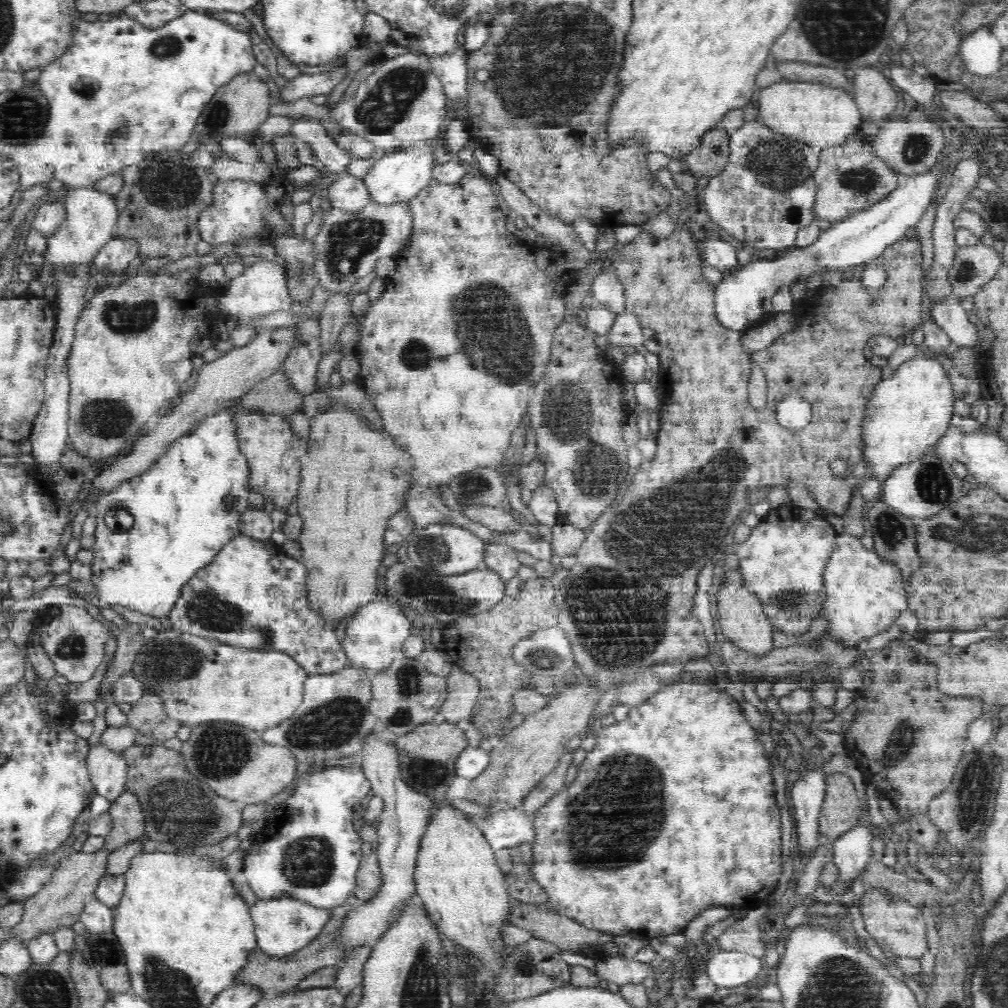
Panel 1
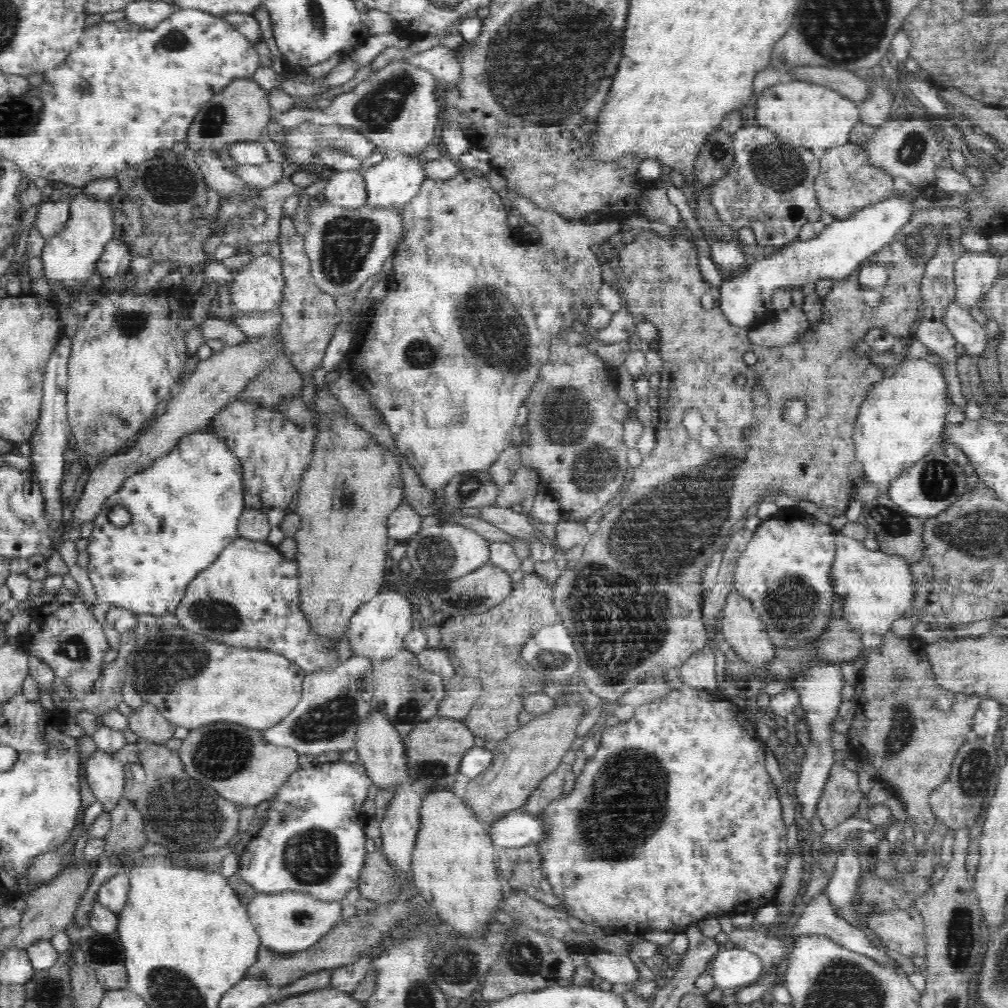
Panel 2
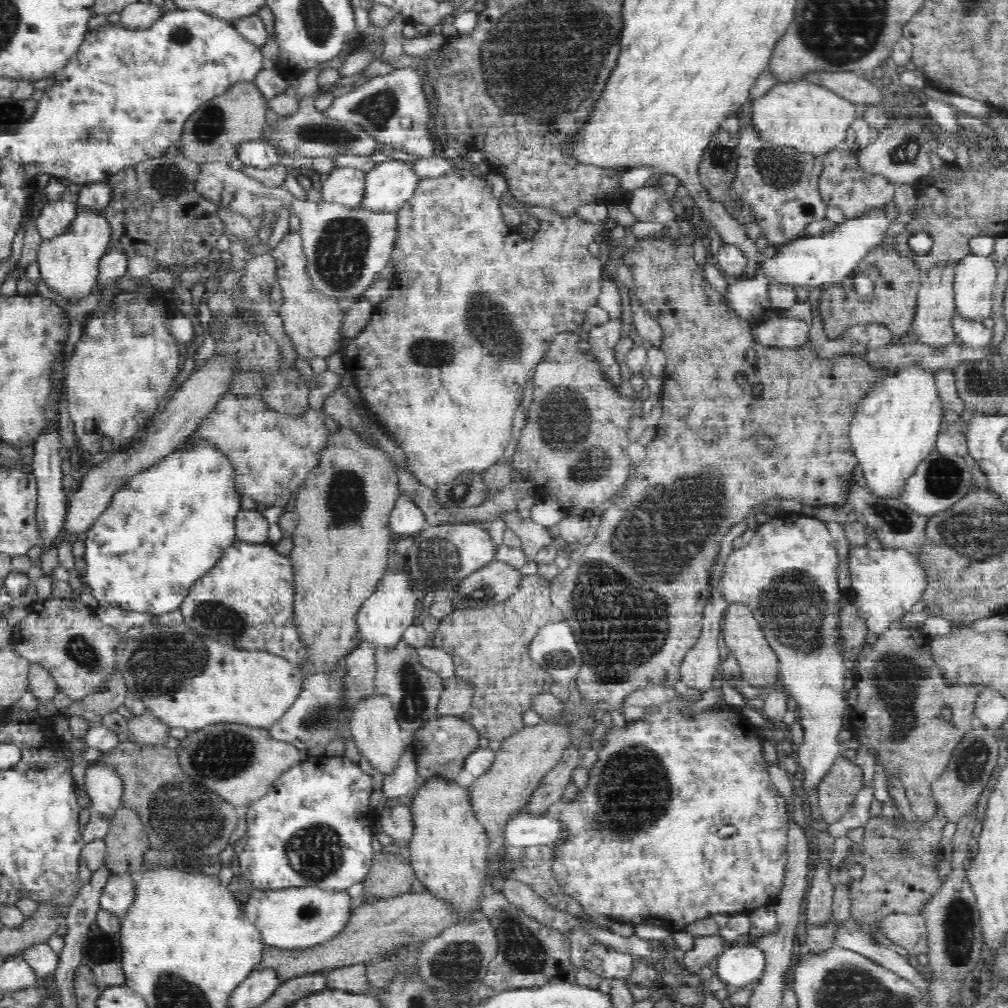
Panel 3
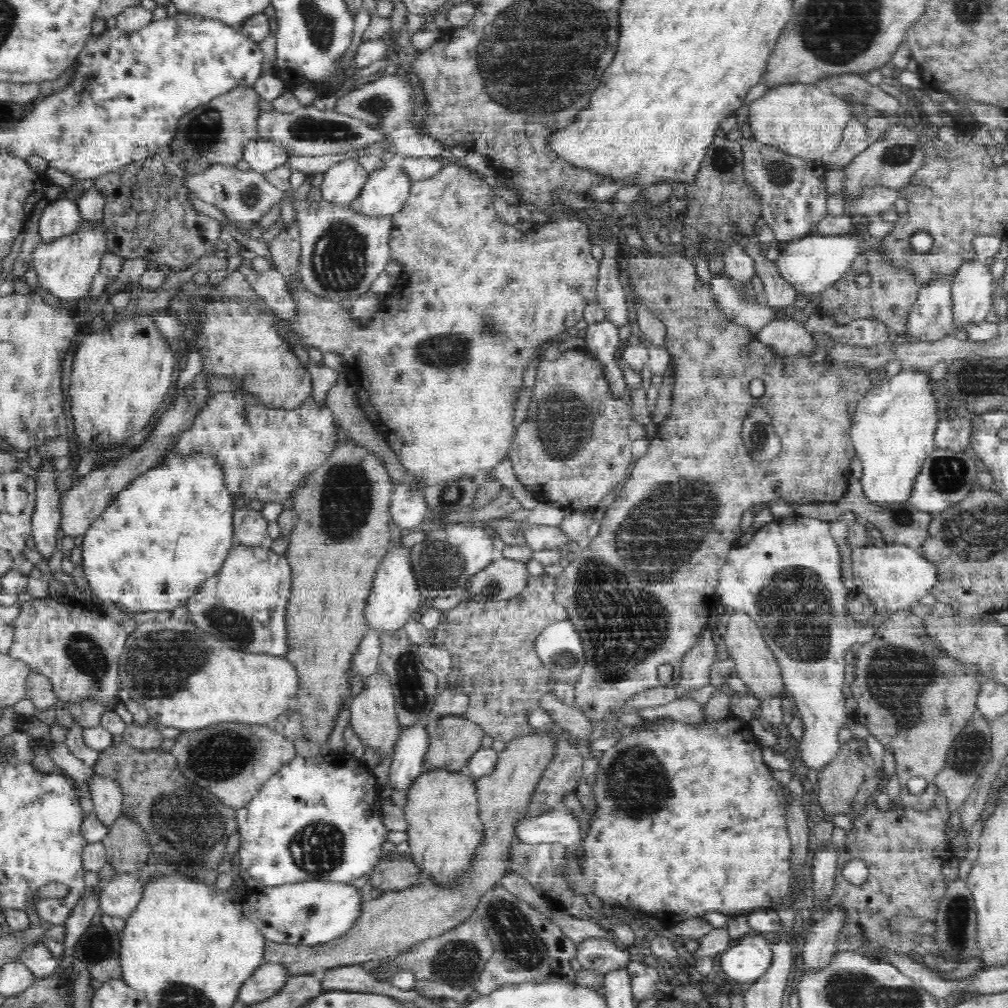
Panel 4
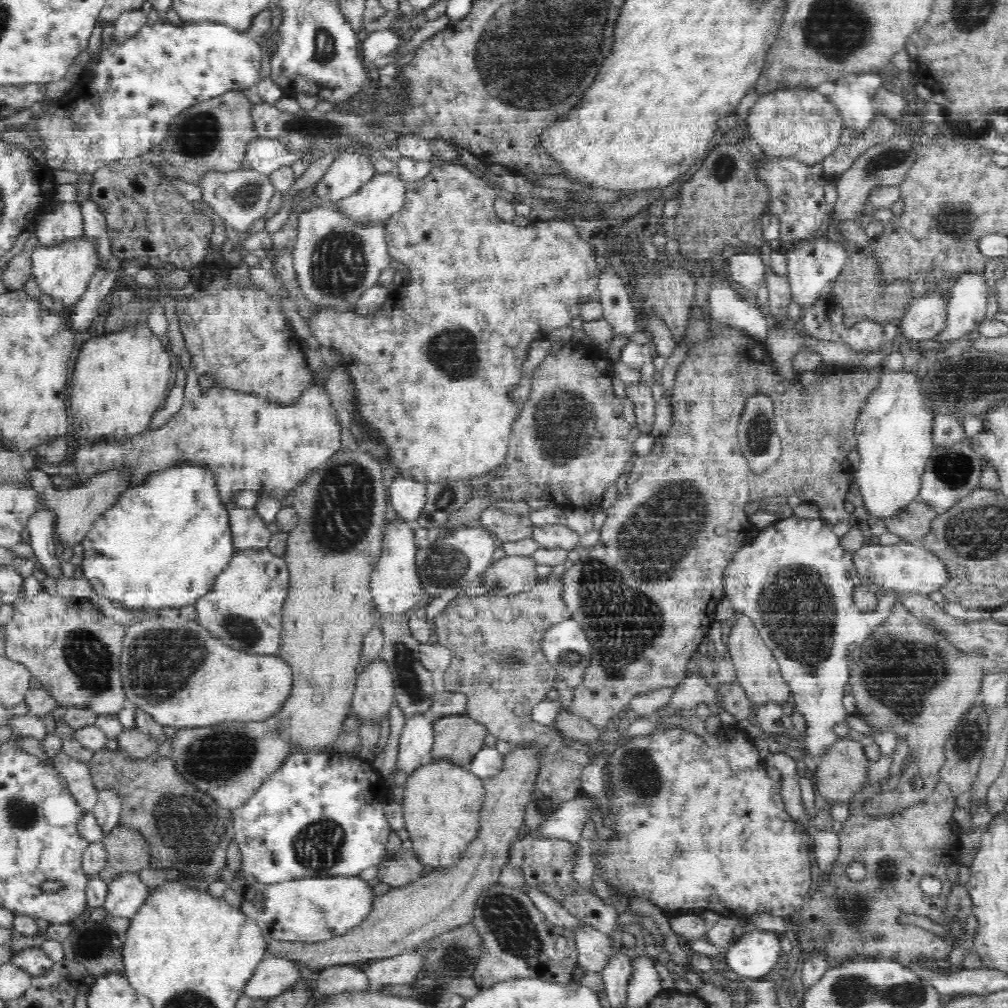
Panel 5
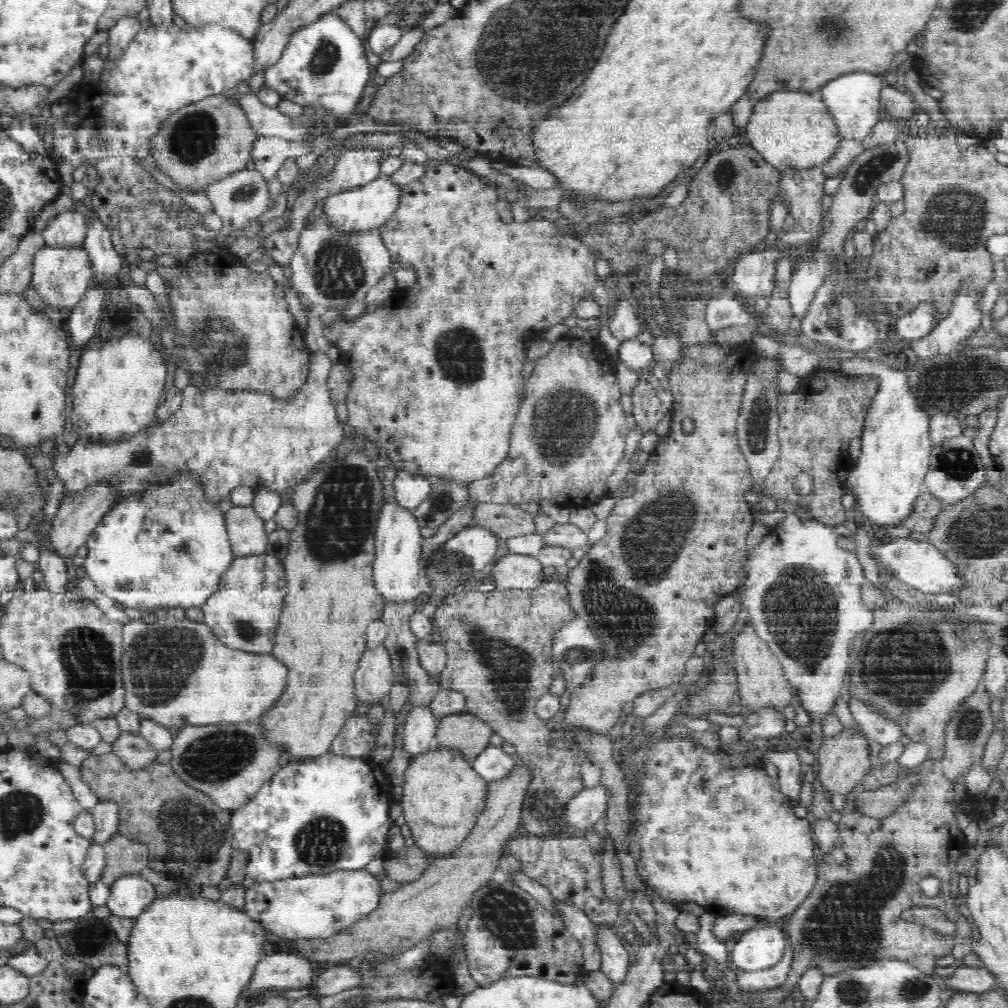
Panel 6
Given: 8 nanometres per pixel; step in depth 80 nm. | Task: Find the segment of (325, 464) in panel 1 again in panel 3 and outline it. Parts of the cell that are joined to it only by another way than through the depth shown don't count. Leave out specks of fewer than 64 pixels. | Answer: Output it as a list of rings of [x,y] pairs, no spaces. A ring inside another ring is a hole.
[[[333,426],[332,430],[329,447],[324,452],[328,460],[322,460],[322,464],[318,464],[318,468],[310,472],[297,491],[295,512],[299,520],[291,536],[294,548],[291,549],[289,557],[294,568],[296,584],[296,598],[292,606],[293,612],[296,612],[296,620],[293,622],[298,626],[296,632],[301,644],[312,646],[312,656],[304,670],[314,675],[334,668],[334,664],[326,662],[338,662],[344,654],[350,654],[355,649],[352,646],[360,644],[357,614],[364,600],[368,600],[370,592],[374,592],[374,588],[378,586],[378,576],[383,576],[387,568],[391,534],[389,525],[386,526],[390,518],[388,514],[391,514],[395,502],[402,494],[401,490],[398,490],[398,474],[386,452],[382,452],[384,458],[378,456],[378,450],[374,452],[374,446],[363,440],[354,430],[336,426]],[[352,554],[358,554],[360,558],[356,560],[352,558]]]

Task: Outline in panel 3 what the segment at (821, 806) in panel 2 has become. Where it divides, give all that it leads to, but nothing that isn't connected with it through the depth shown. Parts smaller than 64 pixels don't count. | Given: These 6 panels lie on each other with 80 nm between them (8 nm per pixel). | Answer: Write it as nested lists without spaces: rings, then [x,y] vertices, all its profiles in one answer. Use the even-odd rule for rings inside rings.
[[[842,755],[837,757],[817,788],[818,808],[826,824],[838,822],[850,810],[863,786],[862,779],[862,769],[858,765]]]

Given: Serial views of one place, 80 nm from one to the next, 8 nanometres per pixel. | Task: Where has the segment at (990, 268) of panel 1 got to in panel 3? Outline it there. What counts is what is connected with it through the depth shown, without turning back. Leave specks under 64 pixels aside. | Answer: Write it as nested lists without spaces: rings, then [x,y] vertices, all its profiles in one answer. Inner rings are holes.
[[[970,253],[954,265],[954,270],[955,310],[961,318],[988,322],[996,284],[994,258]]]

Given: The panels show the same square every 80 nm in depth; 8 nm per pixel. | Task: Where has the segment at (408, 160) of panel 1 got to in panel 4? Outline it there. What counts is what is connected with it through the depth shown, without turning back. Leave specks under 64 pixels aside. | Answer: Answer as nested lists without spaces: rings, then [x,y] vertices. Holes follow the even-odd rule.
[[[384,165],[372,171],[362,192],[348,204],[352,211],[368,216],[386,216],[400,212],[408,200],[413,180],[401,168]]]

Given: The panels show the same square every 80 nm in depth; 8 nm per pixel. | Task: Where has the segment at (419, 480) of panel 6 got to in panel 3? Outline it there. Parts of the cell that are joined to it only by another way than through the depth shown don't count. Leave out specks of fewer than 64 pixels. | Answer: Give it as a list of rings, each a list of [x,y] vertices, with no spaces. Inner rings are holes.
[[[400,494],[391,510],[389,529],[398,538],[401,536],[415,536],[424,528],[425,516],[416,504],[406,494]]]

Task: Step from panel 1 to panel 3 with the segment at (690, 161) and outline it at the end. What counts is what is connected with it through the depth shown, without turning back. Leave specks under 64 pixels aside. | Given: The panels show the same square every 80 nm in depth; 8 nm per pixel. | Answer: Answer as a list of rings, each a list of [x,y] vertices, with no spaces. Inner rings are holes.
[[[718,129],[711,138],[710,144],[705,148],[701,163],[698,167],[698,174],[702,183],[702,192],[706,194],[706,198],[710,202],[721,205],[726,209],[734,220],[742,225],[746,224],[746,228],[750,228],[750,224],[754,224],[756,216],[753,216],[753,209],[750,208],[749,201],[744,197],[740,197],[740,193],[734,189],[736,184],[737,174],[737,158],[738,152],[735,150],[735,145],[738,142],[736,135],[724,129]]]

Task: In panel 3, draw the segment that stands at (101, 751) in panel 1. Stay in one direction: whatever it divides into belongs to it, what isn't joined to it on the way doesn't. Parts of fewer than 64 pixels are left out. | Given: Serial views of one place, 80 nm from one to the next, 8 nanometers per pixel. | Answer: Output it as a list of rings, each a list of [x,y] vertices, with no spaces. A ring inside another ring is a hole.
[[[99,760],[85,770],[85,790],[89,806],[103,818],[110,820],[123,806],[122,779],[115,774],[114,767],[106,767]]]

